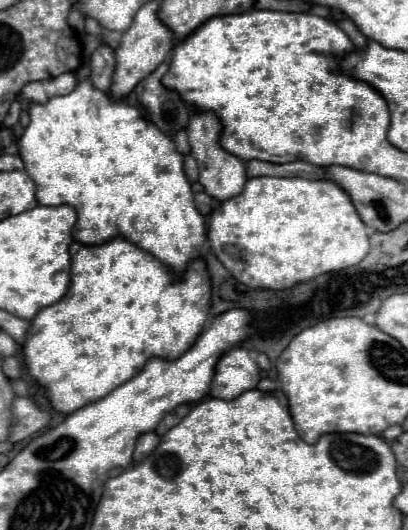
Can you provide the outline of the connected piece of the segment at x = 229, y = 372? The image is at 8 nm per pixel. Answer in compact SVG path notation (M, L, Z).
M235 347L227 351L215 369L211 397L231 399L249 389L255 389L259 383L259 367L247 349Z

